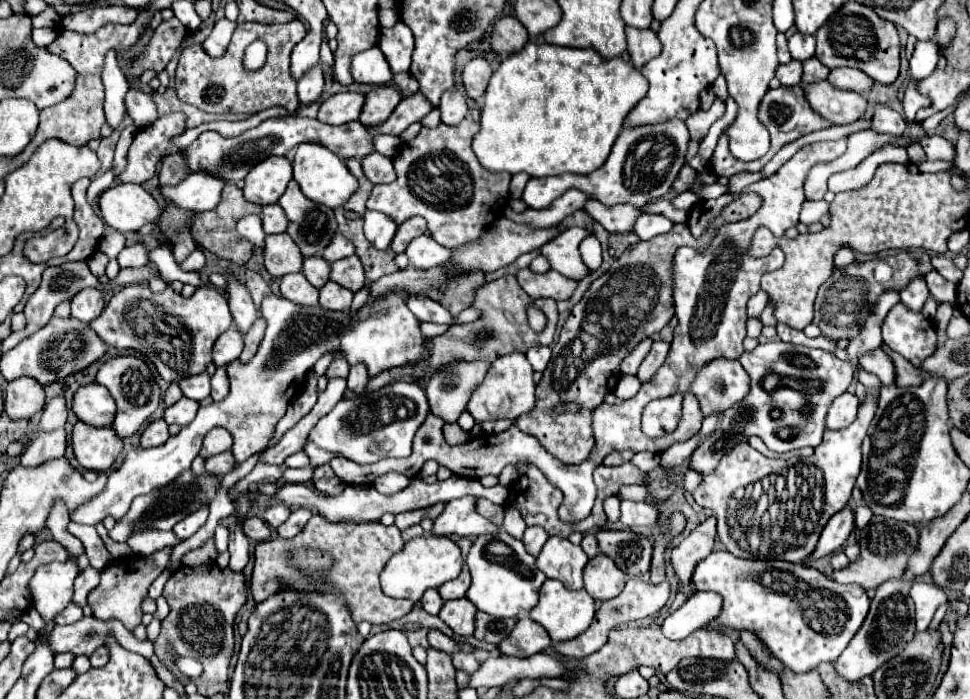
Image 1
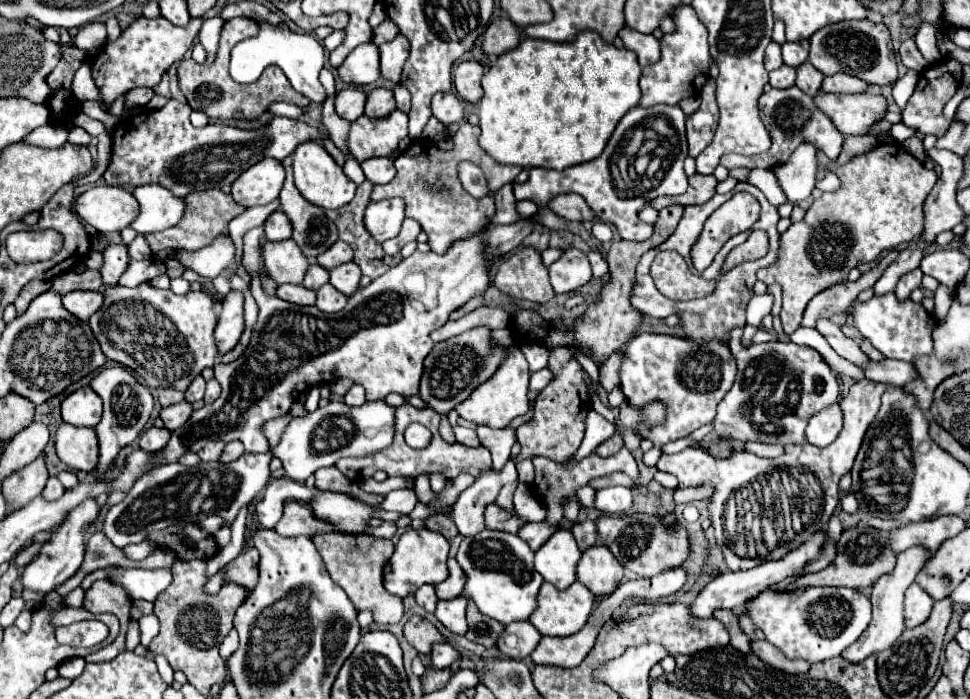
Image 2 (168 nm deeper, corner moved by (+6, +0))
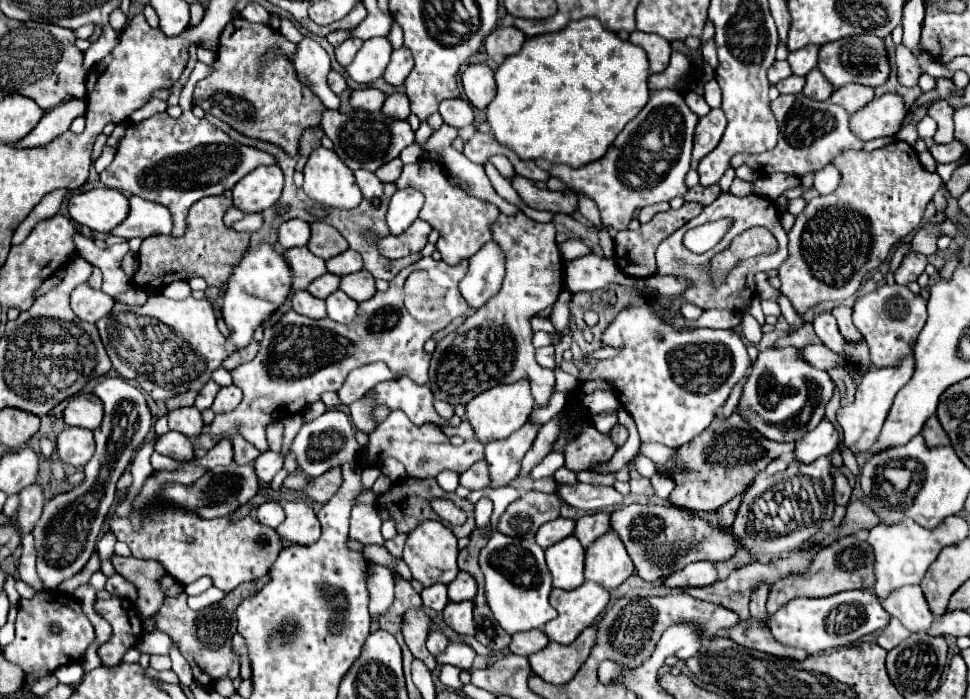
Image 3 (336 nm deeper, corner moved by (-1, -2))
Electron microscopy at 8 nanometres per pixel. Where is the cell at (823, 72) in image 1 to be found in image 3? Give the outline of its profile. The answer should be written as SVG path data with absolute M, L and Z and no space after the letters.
M819 69L811 71L807 75L807 83L803 89L803 95L809 99L817 99L817 101L827 101L833 93L833 85L823 77L823 73Z

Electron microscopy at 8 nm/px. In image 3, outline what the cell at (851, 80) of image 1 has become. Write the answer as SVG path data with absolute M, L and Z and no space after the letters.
M843 85L841 89L835 89L829 101L845 107L849 113L855 113L863 109L873 99L873 89L865 85Z

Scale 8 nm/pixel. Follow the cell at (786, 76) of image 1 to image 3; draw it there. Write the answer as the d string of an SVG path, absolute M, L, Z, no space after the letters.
M791 75L791 77L783 79L783 81L779 81L775 87L779 89L781 95L783 95L783 93L785 93L785 95L797 95L797 93L801 93L803 85L805 85L805 79L803 79L803 77Z

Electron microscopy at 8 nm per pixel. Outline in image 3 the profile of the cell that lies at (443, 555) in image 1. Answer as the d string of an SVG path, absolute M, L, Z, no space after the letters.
M425 521L419 527L415 527L405 541L403 549L403 561L409 565L413 579L423 583L423 587L431 587L435 583L451 583L459 569L457 569L457 537L451 533L449 527L445 527L441 521Z

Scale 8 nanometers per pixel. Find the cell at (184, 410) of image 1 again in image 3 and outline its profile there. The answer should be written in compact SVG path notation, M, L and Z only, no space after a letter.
M197 407L175 409L175 411L169 411L167 415L169 415L169 429L171 431L179 431L179 433L187 435L189 439L201 435L203 417L201 417L201 411Z

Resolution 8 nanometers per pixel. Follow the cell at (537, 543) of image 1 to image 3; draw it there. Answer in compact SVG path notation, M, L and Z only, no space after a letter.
M557 517L555 521L549 521L545 525L541 525L541 529L537 531L535 539L537 539L537 545L547 549L549 545L573 535L575 531L575 519L563 519L563 517Z

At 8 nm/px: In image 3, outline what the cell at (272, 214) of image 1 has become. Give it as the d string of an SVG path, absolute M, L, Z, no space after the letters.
M291 219L285 221L279 227L279 245L283 249L293 249L293 247L303 247L307 245L311 237L311 225L303 219Z

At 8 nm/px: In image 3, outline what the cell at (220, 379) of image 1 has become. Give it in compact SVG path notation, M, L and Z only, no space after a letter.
M235 385L221 387L221 391L217 393L215 403L213 403L211 409L215 411L215 415L229 413L229 411L233 411L239 405L239 401L241 401L241 389L239 387L235 387Z

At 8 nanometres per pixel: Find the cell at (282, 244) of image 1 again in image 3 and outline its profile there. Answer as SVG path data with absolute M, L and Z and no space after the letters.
M297 247L297 249L287 249L285 257L291 265L293 271L293 289L305 289L313 279L321 277L323 273L327 273L325 261L319 259L317 255L313 255L307 247Z

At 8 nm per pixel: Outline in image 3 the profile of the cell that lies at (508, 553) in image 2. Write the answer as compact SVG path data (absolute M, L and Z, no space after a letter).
M495 531L479 555L479 565L485 575L485 593L489 607L499 625L509 635L531 629L543 629L551 619L557 617L557 611L549 605L551 575L545 565L543 549L537 543L507 537Z

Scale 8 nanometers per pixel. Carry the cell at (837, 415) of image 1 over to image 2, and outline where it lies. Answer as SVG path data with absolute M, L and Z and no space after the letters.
M838 403L830 405L810 419L806 427L806 437L812 445L826 447L838 437L838 433L842 431L842 423L844 423L844 415L840 405Z

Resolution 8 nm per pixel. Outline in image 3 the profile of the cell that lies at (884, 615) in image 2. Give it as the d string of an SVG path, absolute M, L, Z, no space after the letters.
M891 619L891 623L883 629L883 633L879 635L877 643L885 649L885 651L891 651L893 647L897 647L901 641L905 641L909 637L909 631L901 625L899 619Z

